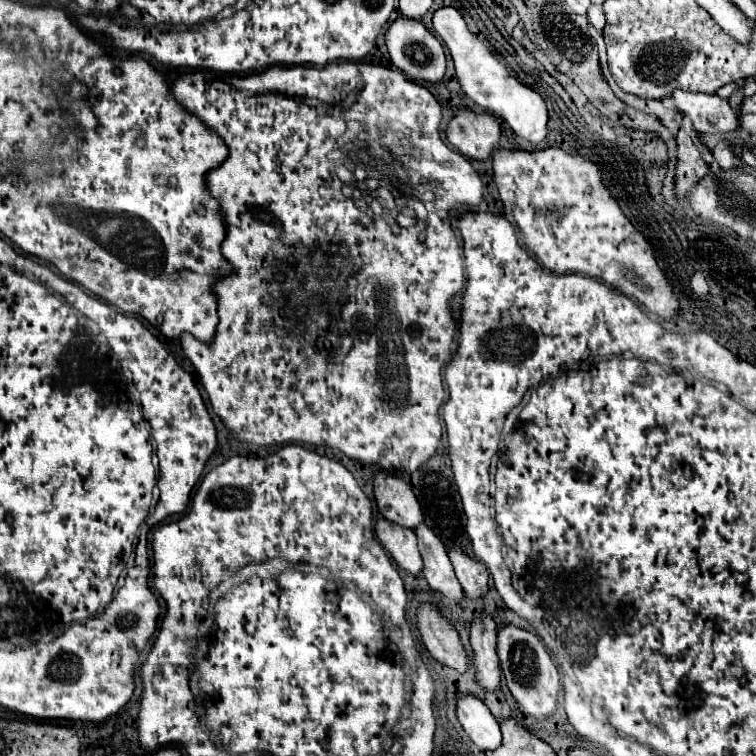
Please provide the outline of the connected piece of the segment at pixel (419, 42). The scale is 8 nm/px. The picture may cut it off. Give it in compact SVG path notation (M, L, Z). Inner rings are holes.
M399 15L385 33L385 45L389 49L393 65L403 71L411 79L423 79L429 83L441 81L445 75L445 53L439 39L417 19L409 19L405 15Z

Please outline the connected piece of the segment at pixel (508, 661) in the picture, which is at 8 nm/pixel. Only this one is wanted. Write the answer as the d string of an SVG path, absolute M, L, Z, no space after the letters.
M503 623L497 627L497 655L501 661L501 671L505 675L507 687L521 705L521 709L531 717L539 717L539 719L549 717L557 707L557 693L561 685L559 685L557 667L551 661L543 641L531 631Z

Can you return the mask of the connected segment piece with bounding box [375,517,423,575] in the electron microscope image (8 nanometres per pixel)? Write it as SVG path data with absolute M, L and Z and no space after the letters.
M379 517L375 523L375 535L379 541L383 541L385 551L393 557L393 561L401 569L405 569L413 575L419 575L423 561L417 551L417 539L415 539L413 529L401 527L397 523L391 523L391 521Z

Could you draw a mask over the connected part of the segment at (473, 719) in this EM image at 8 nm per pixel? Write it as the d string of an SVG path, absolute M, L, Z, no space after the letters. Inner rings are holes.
M459 693L457 695L457 719L463 725L465 733L481 751L499 747L499 741L501 741L499 723L495 721L491 711L479 697L471 693Z

